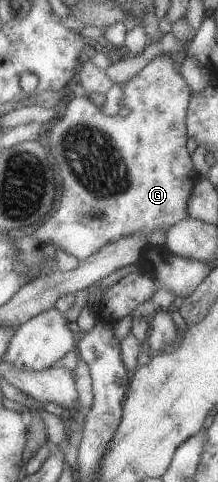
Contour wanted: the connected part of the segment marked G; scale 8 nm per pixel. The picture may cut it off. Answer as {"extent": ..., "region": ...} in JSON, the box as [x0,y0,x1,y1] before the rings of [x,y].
{"extent":[28,53,200,260],"region":[[[160,53],[160,55],[148,64],[146,69],[143,69],[128,85],[123,85],[125,90],[125,96],[123,103],[129,106],[132,110],[131,114],[127,116],[122,116],[120,114],[116,115],[106,115],[102,111],[102,107],[98,107],[94,101],[89,97],[87,91],[79,91],[75,96],[68,99],[68,107],[64,113],[64,117],[57,119],[58,121],[52,126],[50,133],[48,133],[49,145],[48,148],[51,150],[52,158],[55,159],[59,165],[59,173],[61,174],[63,181],[63,192],[62,201],[60,201],[59,208],[57,212],[46,221],[46,225],[38,231],[38,233],[32,233],[34,229],[28,229],[34,237],[38,237],[42,241],[43,245],[52,244],[62,251],[72,254],[81,260],[92,259],[96,253],[100,253],[102,249],[108,247],[111,243],[116,243],[120,241],[122,237],[133,235],[138,231],[144,231],[144,233],[151,234],[153,231],[158,231],[158,229],[164,229],[166,233],[170,232],[170,229],[174,225],[180,224],[180,221],[184,221],[186,217],[191,217],[190,215],[190,199],[192,199],[192,193],[196,189],[196,185],[199,184],[200,176],[196,167],[194,167],[194,157],[193,153],[190,153],[188,149],[188,143],[190,143],[190,133],[189,133],[189,109],[192,105],[192,99],[194,99],[194,91],[190,87],[190,83],[184,79],[180,71],[181,59],[175,57],[170,53]]]}

